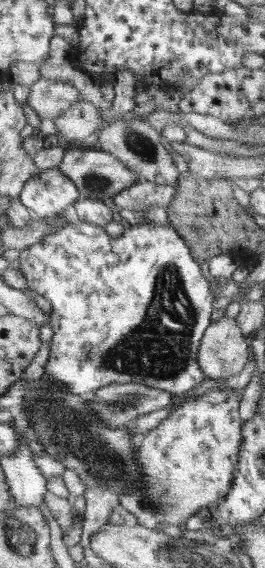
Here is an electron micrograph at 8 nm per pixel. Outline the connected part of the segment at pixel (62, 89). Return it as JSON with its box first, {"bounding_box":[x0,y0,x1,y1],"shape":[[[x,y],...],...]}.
{"bounding_box":[29,78,83,121],"shape":[[[39,78],[30,87],[29,105],[41,115],[54,121],[71,106],[83,101],[76,87],[55,79]]]}

